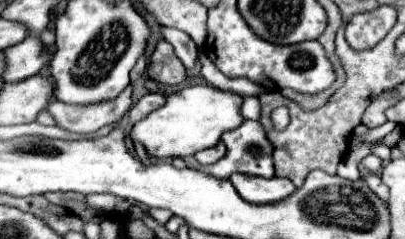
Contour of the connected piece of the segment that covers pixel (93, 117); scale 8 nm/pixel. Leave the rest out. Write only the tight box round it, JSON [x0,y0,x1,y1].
[48,85,132,133]

